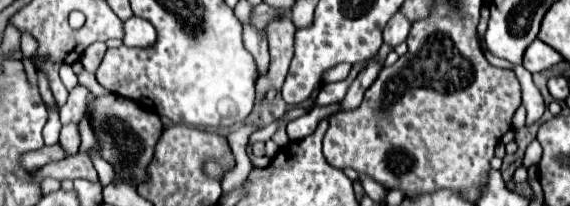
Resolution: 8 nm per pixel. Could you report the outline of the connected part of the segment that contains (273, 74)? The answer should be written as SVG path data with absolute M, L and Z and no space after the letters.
M275 17L265 27L267 41L269 41L269 53L271 53L271 67L265 77L257 79L257 99L265 97L267 89L273 87L281 91L283 81L289 71L289 63L293 59L293 33L295 25L291 23L291 17Z

